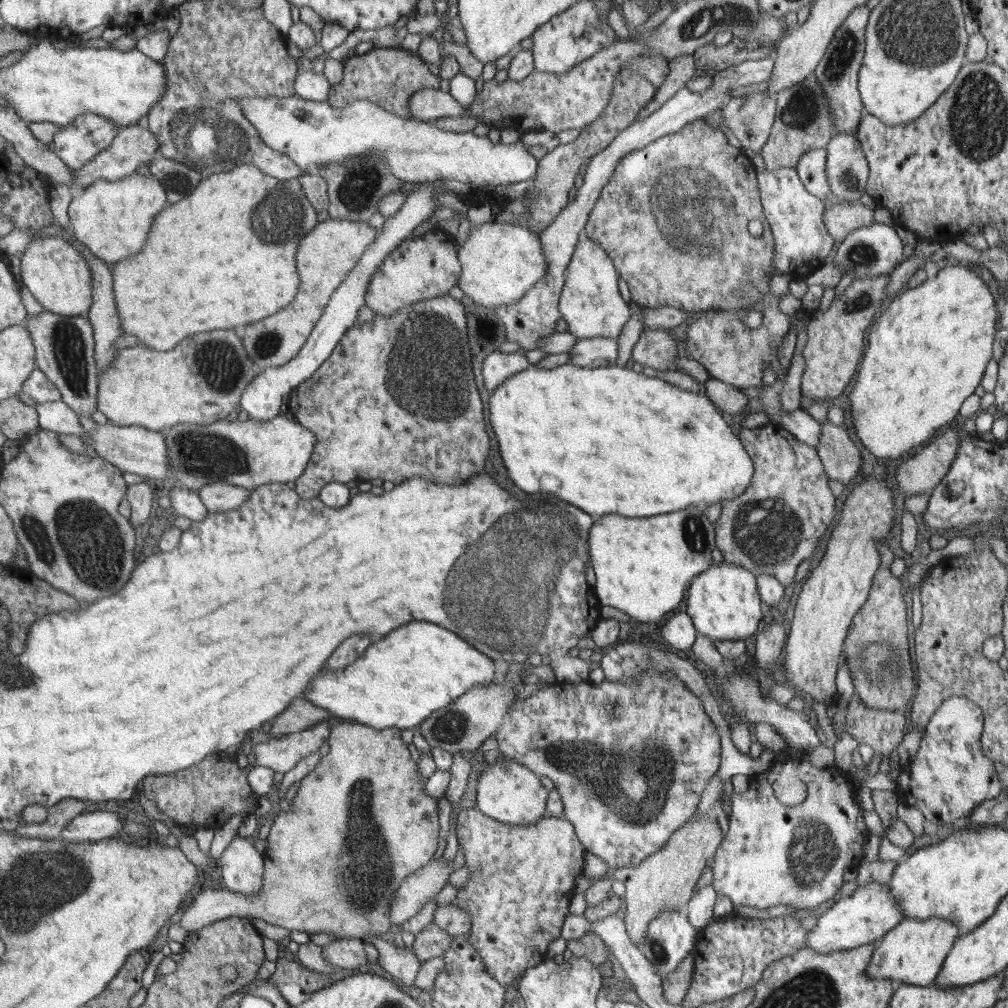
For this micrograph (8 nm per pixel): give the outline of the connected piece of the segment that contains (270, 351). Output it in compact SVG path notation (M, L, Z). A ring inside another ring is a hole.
M328 219L319 222L309 236L302 240L302 246L297 251L297 269L301 275L301 284L296 298L288 307L281 308L282 312L276 312L262 322L246 326L242 340L246 352L258 368L263 370L281 367L303 349L313 328L322 318L333 292L345 282L366 249L377 240L378 233L379 230L368 225L367 221Z

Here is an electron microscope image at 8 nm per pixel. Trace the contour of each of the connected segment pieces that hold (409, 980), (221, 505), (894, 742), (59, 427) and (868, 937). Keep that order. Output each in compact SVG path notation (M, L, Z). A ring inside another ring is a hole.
M378 941L381 966L400 985L410 986L415 981L421 962L410 947L397 947Z
M213 481L212 484L202 486L198 493L209 512L218 513L236 510L248 500L251 490L246 487L230 485L227 482Z
M857 693L847 706L844 722L859 744L869 744L875 754L882 754L882 759L897 750L907 731L906 716L902 711L870 708L863 704Z
M62 400L38 402L36 408L39 414L39 426L62 434L75 434L81 439L90 440L84 430L76 412Z
M870 882L858 886L850 896L834 903L831 909L818 917L817 924L807 932L805 946L826 954L840 950L858 948L882 940L882 937L904 919L895 898L891 895L889 883Z

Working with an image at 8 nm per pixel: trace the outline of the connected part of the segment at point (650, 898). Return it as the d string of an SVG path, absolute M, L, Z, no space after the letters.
M712 812L702 815L697 819L693 816L688 822L685 822L672 836L666 841L666 844L658 851L647 856L641 864L628 866L627 868L613 868L611 879L621 880L626 887L624 900L626 901L626 915L623 918L625 929L630 940L638 947L644 942L647 935L647 928L650 921L659 915L659 912L665 910L685 909L686 904L696 893L698 879L702 876L703 870L714 860L717 846L723 840L722 831L718 826L718 821Z

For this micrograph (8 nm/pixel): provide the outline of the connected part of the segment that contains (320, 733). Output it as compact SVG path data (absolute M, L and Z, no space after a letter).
M323 721L322 724L303 732L273 737L267 742L256 743L252 747L256 764L283 773L298 768L298 764L302 764L306 756L314 756L314 752L318 752L322 744L330 740L334 724Z

